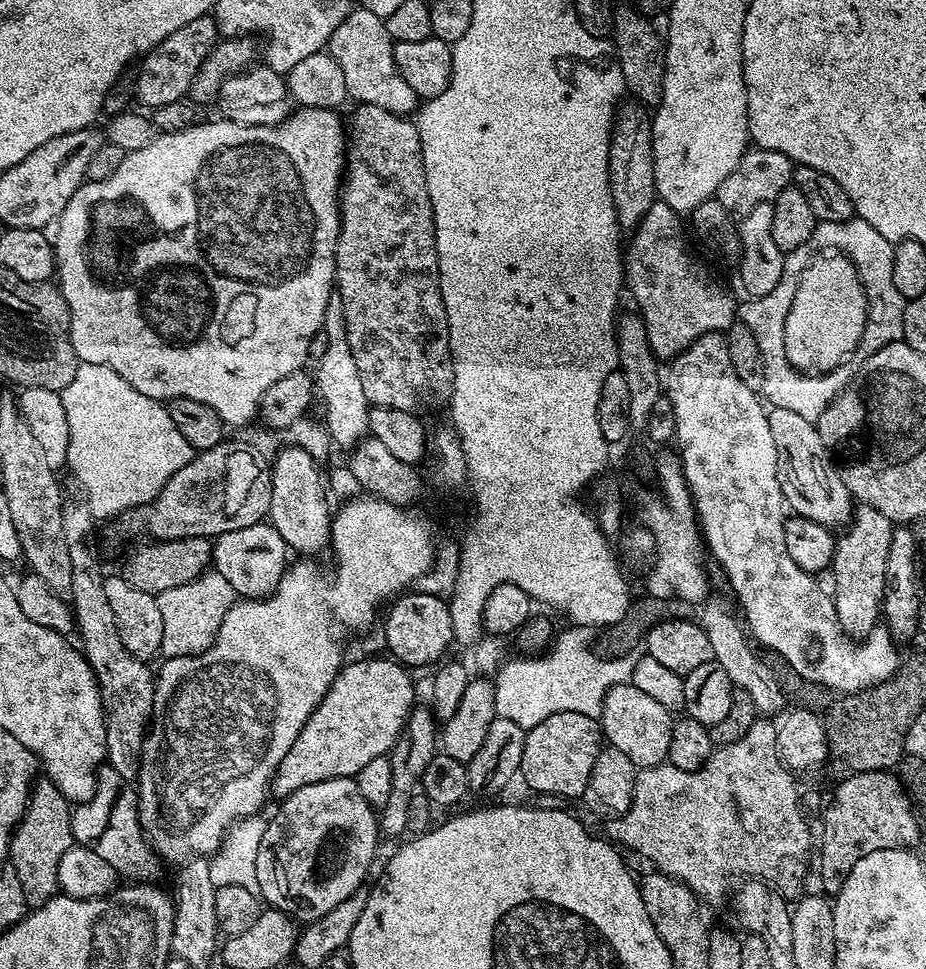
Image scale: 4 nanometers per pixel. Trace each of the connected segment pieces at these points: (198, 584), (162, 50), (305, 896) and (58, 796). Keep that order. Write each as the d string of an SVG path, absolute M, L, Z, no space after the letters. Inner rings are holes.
M209 570L186 586L174 586L174 590L166 590L156 597L158 610L162 610L162 646L159 655L199 656L216 640L218 630L222 626L222 618L231 610L238 597L234 586L222 578L222 574Z
M206 15L202 18L194 18L194 22L182 26L182 30L174 30L174 34L170 34L157 48L147 53L139 61L140 73L136 76L136 96L145 104L143 107L155 110L170 102L185 99L194 74L197 74L198 68L202 66L217 43L216 21L211 15Z
M346 776L330 778L322 782L310 782L298 790L294 790L290 795L283 797L279 804L280 809L273 814L272 821L266 826L263 825L261 842L257 852L257 882L259 891L262 893L263 903L272 906L277 903L275 900L301 900L312 911L312 914L324 916L330 910L334 910L334 906L338 906L338 902L346 902L346 898L350 898L356 892L361 891L363 884L360 883L367 876L368 867L371 866L372 859L376 856L376 842L381 841L382 838L378 829L377 813L372 805L366 802L366 798L362 798L362 790L358 790L355 779Z
M40 778L32 785L32 795L28 797L28 809L16 825L12 834L10 860L18 878L22 878L29 909L40 908L59 893L58 862L62 854L74 846L72 840L72 812L70 801L54 786L51 780Z

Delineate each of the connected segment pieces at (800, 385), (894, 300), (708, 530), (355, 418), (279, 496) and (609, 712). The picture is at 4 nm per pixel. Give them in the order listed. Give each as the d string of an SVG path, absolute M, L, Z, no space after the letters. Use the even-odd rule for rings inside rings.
M804 250L787 253L784 257L782 278L778 278L778 286L774 286L774 290L770 290L770 294L762 294L749 299L747 301L749 304L741 303L738 308L738 316L754 334L761 351L761 362L764 365L763 399L769 405L791 410L794 414L799 414L801 418L815 422L832 403L833 394L847 389L844 387L848 384L848 372L846 367L839 366L823 374L812 375L792 367L784 352L784 323L790 312L791 300L795 296L797 280L800 279L800 273L810 261L810 256L806 253L807 251Z
M859 218L843 220L842 222L819 221L814 234L808 239L807 247L824 250L839 249L851 260L860 276L861 286L864 287L865 298L868 300L868 320L861 336L858 347L861 357L867 358L872 353L882 350L895 340L904 339L904 296L898 294L898 286L894 286L894 244L893 241L882 238L870 222Z
M719 331L708 332L704 336L698 337L687 350L680 353L675 360L671 361L669 372L666 372L666 394L670 398L670 402L674 406L674 418L676 419L676 434L674 437L675 443L680 443L678 447L678 455L680 463L684 466L684 477L688 483L688 489L692 491L692 502L695 505L696 513L702 529L702 538L712 550L713 556L724 567L724 572L728 575L728 580L732 583L732 588L736 591L736 596L740 599L740 604L744 607L743 619L746 621L747 631L750 633L751 639L755 641L761 649L769 648L772 652L777 652L785 661L787 667L793 668L798 674L816 680L818 683L824 683L826 686L833 689L837 694L849 694L855 692L865 692L867 688L875 688L877 684L884 684L890 677L895 676L897 669L902 663L902 656L896 653L898 647L897 641L894 639L887 627L877 626L866 639L861 648L855 648L853 641L845 636L840 628L840 623L836 617L836 601L831 595L828 596L820 589L820 584L815 575L806 570L802 570L802 566L798 566L798 562L794 562L794 558L790 558L790 554L786 550L786 542L784 541L784 521L786 519L786 505L784 503L784 495L780 489L778 482L778 450L774 450L774 437L770 434L770 422L768 421L768 412L766 404L757 393L752 392L751 388L746 386L746 383L738 376L735 370L734 362L731 361L730 350L728 349L728 341ZM817 640L820 643L820 657L811 664L808 661L808 647Z
M333 294L330 302L326 302L326 314L324 315L324 326L322 329L322 340L324 336L324 353L320 356L320 365L314 368L314 388L324 399L323 423L326 425L328 435L332 437L332 443L337 449L351 449L353 445L364 439L368 432L368 410L369 403L366 398L366 390L362 390L362 378L358 378L358 365L354 363L354 354L350 354L350 342L346 336L346 318L344 317L344 307L342 298L338 294Z
M293 444L287 447L277 451L271 465L271 510L268 520L272 528L282 535L291 551L300 550L303 555L315 556L314 554L331 545L332 509L328 504L329 493L325 479L323 482L317 469L319 467L308 462L305 468L299 468L296 459L301 459L300 448Z
M619 682L605 694L604 705L598 719L602 736L609 745L617 747L630 758L637 769L654 768L668 760L671 744L673 713L666 710L654 698L642 694L631 682Z

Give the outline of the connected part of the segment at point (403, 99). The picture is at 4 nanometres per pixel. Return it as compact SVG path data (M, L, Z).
M362 6L353 7L352 13L334 30L329 38L327 51L338 62L346 78L346 90L351 99L360 104L382 106L399 116L408 116L417 111L420 97L394 62L394 42L384 25L384 17L366 10Z

